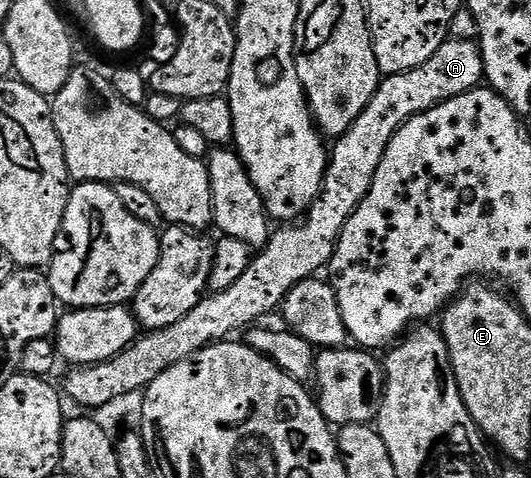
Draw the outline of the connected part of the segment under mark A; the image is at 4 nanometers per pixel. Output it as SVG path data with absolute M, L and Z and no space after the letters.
M449 37L442 48L438 48L438 52L426 60L426 64L381 77L380 87L374 92L370 104L362 108L362 116L354 120L352 127L341 138L335 139L333 146L336 147L331 147L328 155L328 167L320 194L312 201L308 213L299 219L298 225L288 224L276 228L280 230L273 229L268 243L253 257L241 278L235 284L230 284L230 288L209 293L203 302L186 312L178 324L170 324L170 328L137 337L132 345L110 360L69 369L63 393L68 393L80 406L100 407L123 393L144 390L155 378L162 376L166 368L174 368L174 364L194 356L213 342L222 342L239 335L236 334L239 330L247 331L271 310L279 311L284 298L297 284L319 275L320 269L323 266L325 269L331 263L342 228L346 228L350 216L370 192L370 184L374 184L374 172L378 172L378 164L382 164L382 156L392 137L415 114L477 89L484 81L484 61L479 45L470 38L454 37Z

